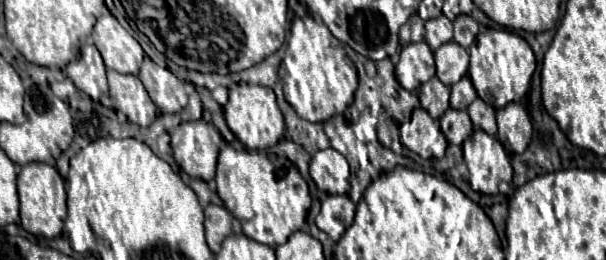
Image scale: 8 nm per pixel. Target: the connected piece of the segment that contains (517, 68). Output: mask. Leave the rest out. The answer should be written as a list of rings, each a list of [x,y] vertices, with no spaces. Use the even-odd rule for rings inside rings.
[[[488,28],[476,36],[476,44],[472,44],[470,48],[468,76],[478,96],[496,108],[504,108],[504,104],[510,102],[520,102],[530,88],[530,78],[534,70],[536,58],[530,44],[510,30]]]

